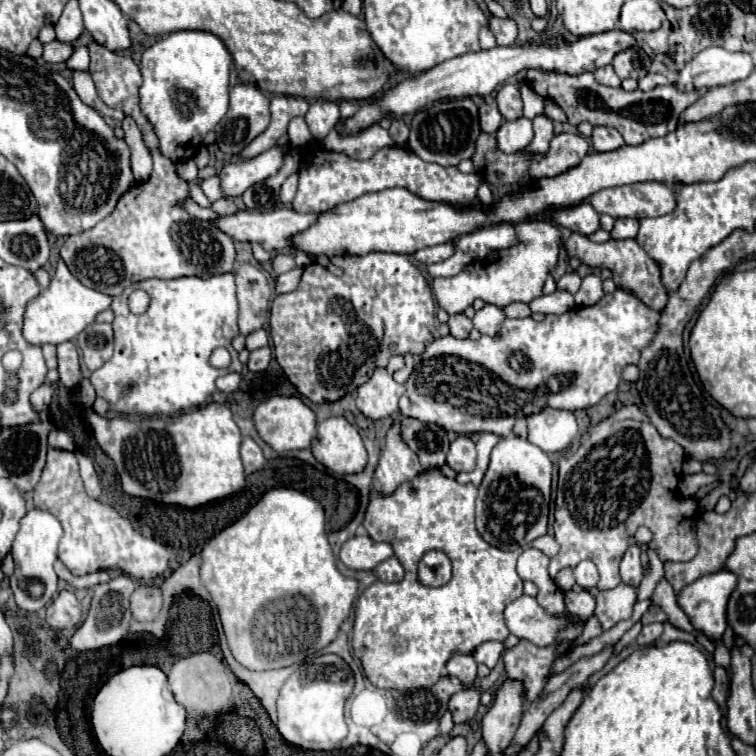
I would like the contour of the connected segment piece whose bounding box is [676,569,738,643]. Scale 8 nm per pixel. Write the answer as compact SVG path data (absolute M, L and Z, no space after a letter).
M722 569L716 575L704 575L700 577L696 583L690 583L688 587L684 587L678 595L676 595L676 603L678 607L688 615L692 627L700 633L704 633L712 643L720 641L724 631L726 631L726 605L728 605L728 597L734 591L738 579L736 575L732 575L730 571Z

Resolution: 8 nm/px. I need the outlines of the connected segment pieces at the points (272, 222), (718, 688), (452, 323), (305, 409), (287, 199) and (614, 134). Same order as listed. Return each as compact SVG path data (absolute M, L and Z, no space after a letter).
M276 209L276 211L268 211L268 213L250 213L250 211L236 211L232 215L218 215L212 223L224 231L228 237L232 237L234 241L246 241L246 243L258 243L262 245L266 251L280 251L284 247L290 245L290 237L308 229L312 223L316 223L318 213L308 213L308 215L300 215L294 209Z
M716 667L714 669L714 689L712 689L712 697L714 701L724 707L726 703L726 695L728 695L728 675L724 667Z
M464 313L450 315L448 327L450 327L450 335L454 335L458 339L466 339L468 333L472 331L472 319L468 319Z
M296 395L292 397L270 397L260 403L254 411L254 425L260 437L274 449L274 451L290 451L290 449L306 449L310 447L316 435L316 415L314 411Z
M294 173L292 177L288 177L288 179L282 183L280 201L282 201L284 205L292 203L292 199L294 199L294 195L296 195L296 185L298 185L298 175L296 175L296 173Z
M594 127L592 147L596 151L600 151L600 153L614 151L614 149L618 149L622 145L624 145L624 139L616 129L612 129L612 127Z

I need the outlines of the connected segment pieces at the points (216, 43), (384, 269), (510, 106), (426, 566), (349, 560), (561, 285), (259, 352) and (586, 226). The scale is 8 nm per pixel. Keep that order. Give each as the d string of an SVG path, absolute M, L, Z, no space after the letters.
M174 31L142 53L142 113L154 125L162 155L174 163L192 159L202 139L228 111L232 55L224 41L206 31Z
M368 253L364 257L334 257L332 263L342 271L340 275L332 275L318 263L308 265L298 289L288 295L278 295L270 313L270 337L274 341L276 361L298 393L314 403L330 403L354 393L360 383L372 377L374 369L386 367L392 355L420 355L434 339L432 291L408 255Z
M502 85L496 93L496 103L504 121L514 121L522 117L522 99L516 85Z
M428 551L420 561L420 581L430 587L440 587L452 577L452 563L444 551Z
M368 535L364 537L352 537L342 545L340 559L350 569L374 569L380 561L392 557L392 545L390 543L378 543L372 541Z
M566 273L564 277L558 279L558 289L566 289L570 293L576 293L580 289L582 279L578 277L578 273Z
M262 347L262 349L256 349L250 353L250 361L248 361L248 369L250 371L264 371L268 367L272 359L272 353L270 353L270 347Z
M588 201L564 209L548 209L546 215L552 221L556 221L556 225L582 235L590 235L596 229L600 229L600 215L594 211L594 207Z

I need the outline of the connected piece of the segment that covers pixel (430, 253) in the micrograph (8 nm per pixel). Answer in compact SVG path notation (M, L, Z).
M448 241L448 243L442 243L442 245L434 245L420 249L414 253L416 261L424 263L424 265L432 265L432 263L440 263L444 259L448 259L452 253L454 253L454 245L456 241Z

